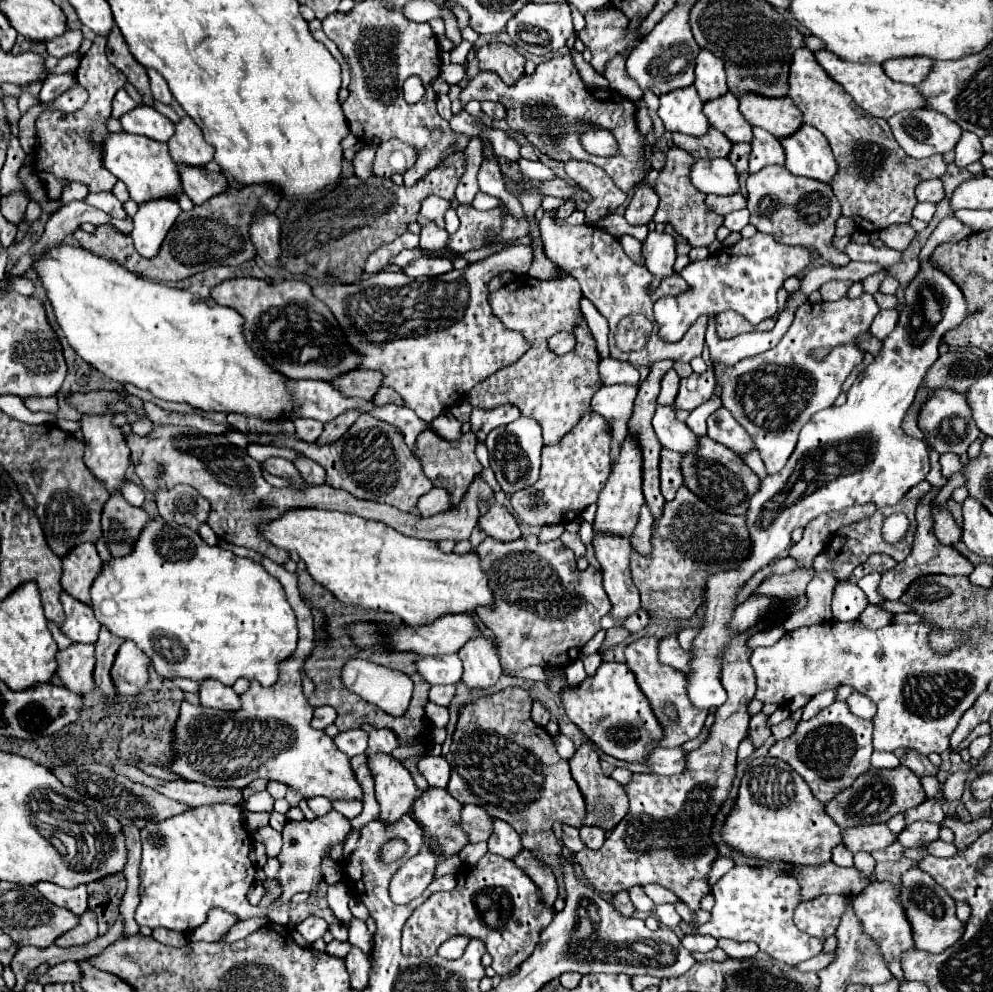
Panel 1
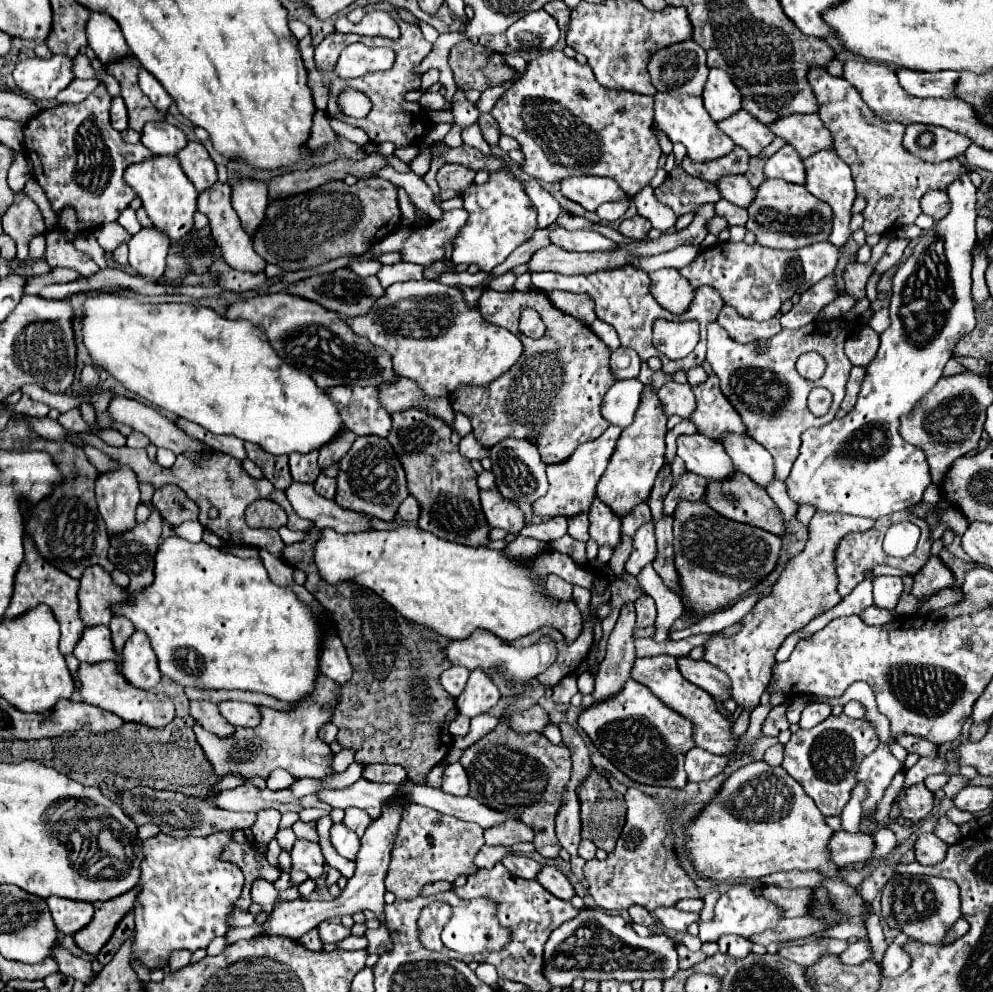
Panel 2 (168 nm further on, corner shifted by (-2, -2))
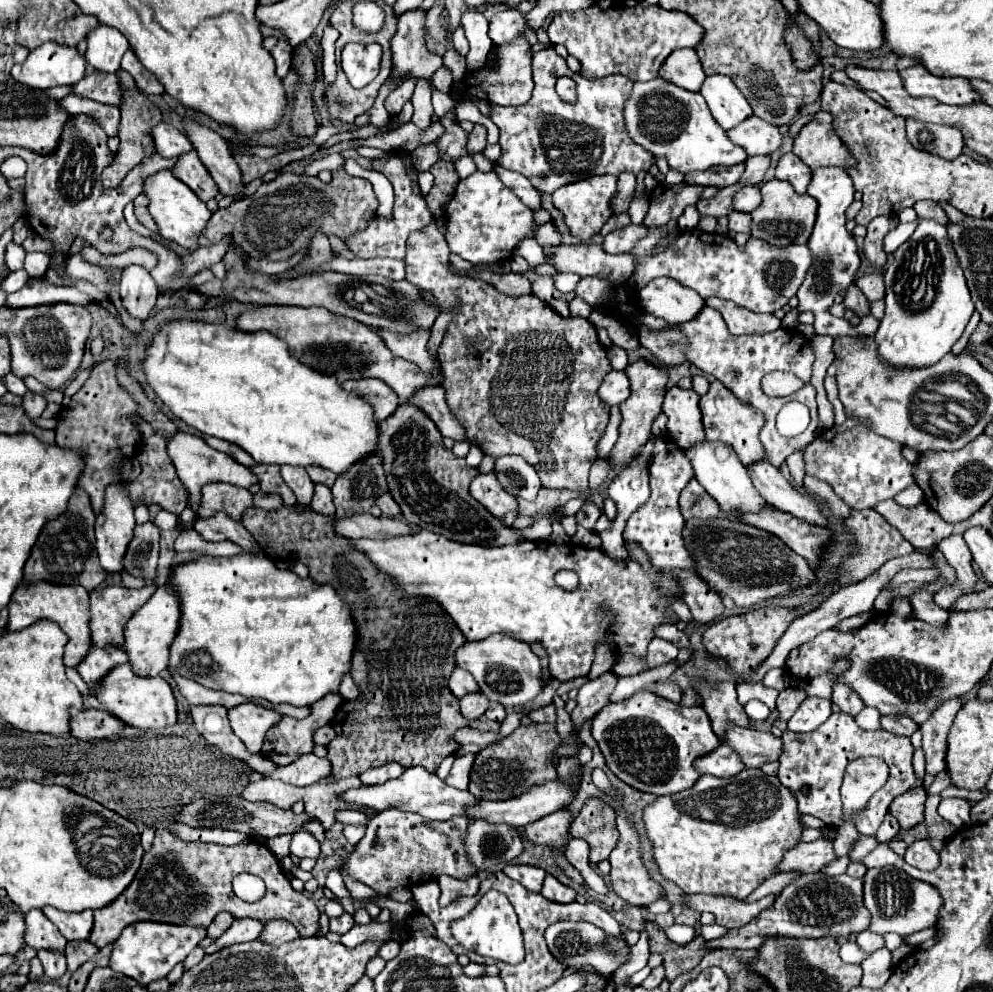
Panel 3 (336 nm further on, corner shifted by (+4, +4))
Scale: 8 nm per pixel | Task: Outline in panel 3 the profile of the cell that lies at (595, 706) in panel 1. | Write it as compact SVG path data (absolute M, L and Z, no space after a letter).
M636 691L628 699L608 703L592 719L592 737L618 779L654 795L674 795L690 789L700 777L692 761L718 747L718 737L702 707L670 703L650 691Z

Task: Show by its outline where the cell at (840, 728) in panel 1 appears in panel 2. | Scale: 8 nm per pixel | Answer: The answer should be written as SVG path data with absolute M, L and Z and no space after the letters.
M830 715L824 723L820 723L820 727L814 727L814 729L798 729L792 739L784 745L784 763L782 767L786 769L786 773L798 781L804 791L808 793L808 797L816 803L816 807L820 809L820 813L824 817L828 815L840 815L844 805L848 803L850 799L850 791L854 789L856 785L856 767L860 767L862 759L866 755L870 755L874 749L878 747L878 737L874 733L874 729L870 727L870 723L866 723L864 719L852 719L848 715Z

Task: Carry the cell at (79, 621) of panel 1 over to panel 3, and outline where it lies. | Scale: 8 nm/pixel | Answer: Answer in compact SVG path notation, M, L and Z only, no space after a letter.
M90 643L90 649L86 653L86 657L82 657L80 665L78 665L78 673L82 675L82 679L86 683L98 683L102 679L102 673L106 673L106 669L112 669L114 665L126 663L126 651L118 645L104 645L98 647L94 643Z

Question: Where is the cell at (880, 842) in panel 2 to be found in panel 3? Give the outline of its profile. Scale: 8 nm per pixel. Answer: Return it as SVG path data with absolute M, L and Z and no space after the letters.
M846 855L846 857L838 859L838 863L830 863L828 867L824 867L824 869L822 869L822 873L826 873L826 875L840 875L840 873L844 873L844 871L846 871L848 863L850 863L850 857Z

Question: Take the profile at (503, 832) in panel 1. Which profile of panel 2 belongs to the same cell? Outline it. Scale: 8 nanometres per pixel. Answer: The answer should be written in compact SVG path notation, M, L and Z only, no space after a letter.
M508 853L504 859L502 859L502 865L516 877L522 877L522 879L536 879L536 875L540 873L542 865L536 863L534 859L524 859L520 855L512 855Z

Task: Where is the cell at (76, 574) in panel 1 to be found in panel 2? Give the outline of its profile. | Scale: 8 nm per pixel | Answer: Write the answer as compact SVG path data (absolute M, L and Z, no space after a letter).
M90 567L80 579L80 615L86 627L110 625L112 605L124 603L128 593L114 585L102 567Z

